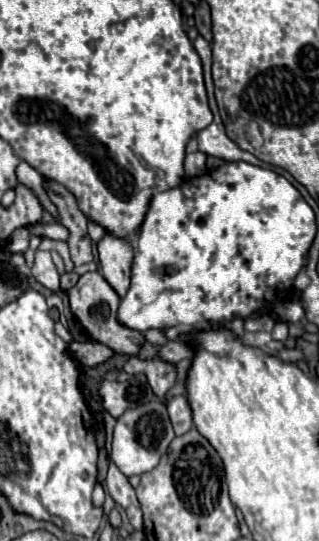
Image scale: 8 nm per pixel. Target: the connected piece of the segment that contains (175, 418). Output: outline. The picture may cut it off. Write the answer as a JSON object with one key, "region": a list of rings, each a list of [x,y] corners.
{"region":[[[183,395],[173,397],[173,399],[167,403],[167,411],[169,411],[171,423],[173,423],[175,435],[187,433],[187,431],[193,427],[193,413],[191,413],[191,405],[189,405],[187,397],[183,397]]]}

